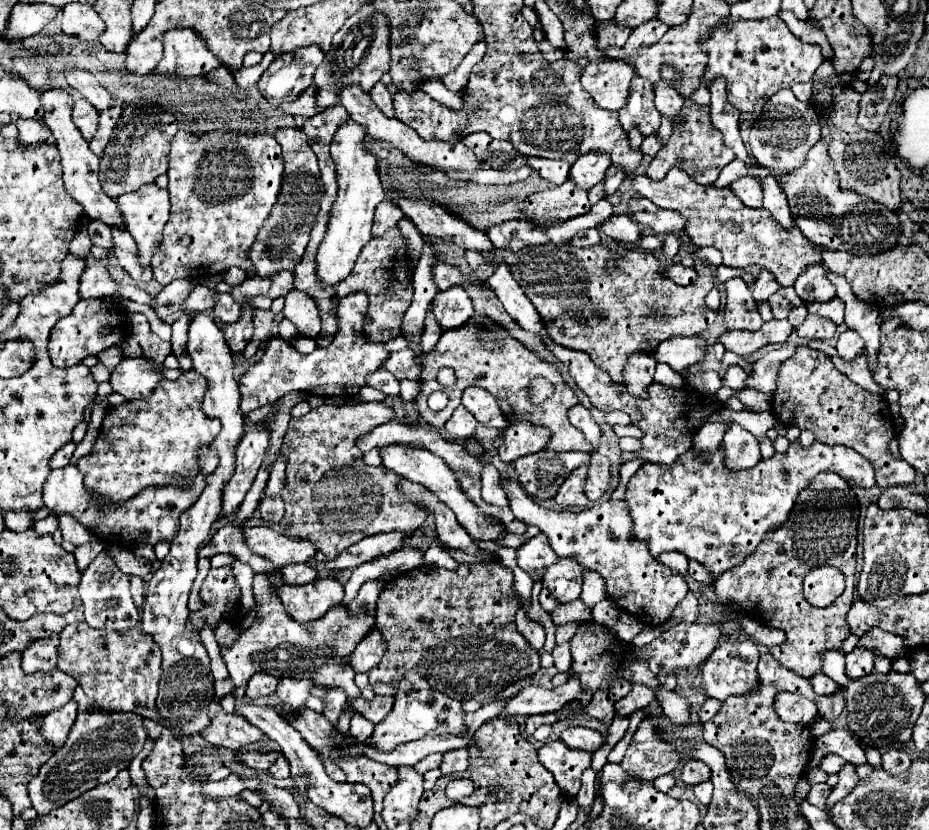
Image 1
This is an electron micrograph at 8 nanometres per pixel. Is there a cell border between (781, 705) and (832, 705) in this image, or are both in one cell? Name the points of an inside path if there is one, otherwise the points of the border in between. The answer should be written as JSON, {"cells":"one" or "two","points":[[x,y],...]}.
{"cells":"two","points":[[811,725],[789,723],[780,720],[773,707],[774,698],[783,691],[790,691],[791,693],[805,696],[816,703],[819,719]]}

